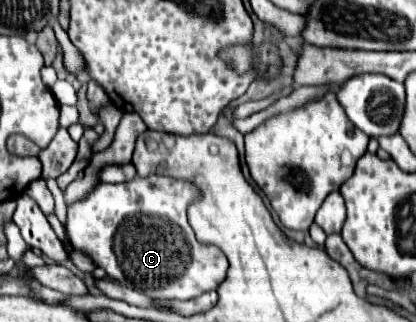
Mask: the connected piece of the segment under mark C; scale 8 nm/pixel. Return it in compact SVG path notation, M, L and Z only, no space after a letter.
M150 175L150 177L144 177L144 179L134 177L132 181L128 181L128 183L118 183L118 185L100 183L100 185L88 195L86 201L76 203L76 205L72 205L72 207L68 209L68 225L66 225L66 231L68 231L68 237L70 237L72 247L88 253L88 255L94 259L94 263L108 273L110 279L114 279L114 281L130 287L130 289L136 289L136 291L140 291L140 293L144 293L144 295L148 295L148 297L152 297L152 299L182 299L182 301L186 301L186 299L198 297L198 295L202 295L202 293L206 293L206 291L218 289L218 285L224 281L226 269L228 269L228 261L226 261L224 253L222 253L220 249L212 247L212 245L200 245L200 243L196 241L194 233L192 233L192 227L188 225L186 207L188 207L188 201L194 201L194 199L196 199L196 189L194 189L194 185L188 185L188 183L184 183L184 181L176 181L176 179L164 177L164 175Z

